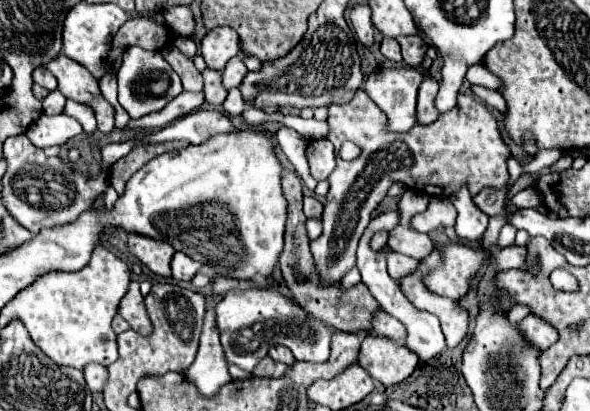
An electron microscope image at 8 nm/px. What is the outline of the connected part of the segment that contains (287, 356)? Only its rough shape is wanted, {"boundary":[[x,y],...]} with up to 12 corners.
{"boundary":[[284,345],[268,351],[274,361],[292,365],[292,353]]}

